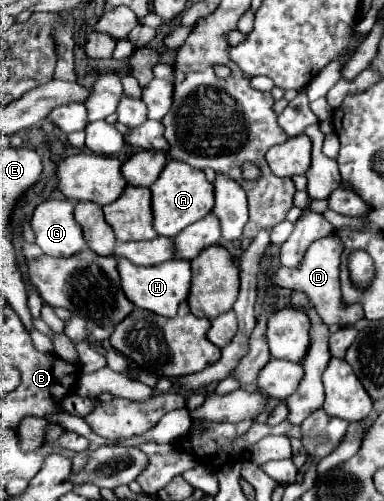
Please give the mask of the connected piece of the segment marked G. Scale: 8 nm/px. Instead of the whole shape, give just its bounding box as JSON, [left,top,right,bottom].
[29,200,85,256]

